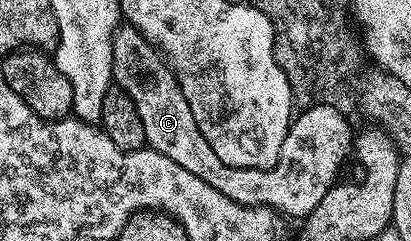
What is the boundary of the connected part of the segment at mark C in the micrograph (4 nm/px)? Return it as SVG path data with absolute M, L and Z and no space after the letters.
M127 23L121 24L116 30L116 34L112 37L112 80L119 88L123 89L126 95L130 95L130 99L134 103L134 107L138 111L138 117L142 119L142 131L144 132L144 140L147 148L158 151L162 155L166 155L166 159L174 159L174 163L178 163L178 167L186 167L186 171L190 171L190 175L198 175L198 179L202 179L206 183L210 183L210 187L214 187L218 191L222 191L222 195L226 195L230 199L234 199L234 203L242 203L243 205L267 205L269 209L275 209L277 213L285 215L287 218L300 217L299 219L307 219L314 211L314 207L318 207L318 203L322 203L322 195L326 195L326 191L330 191L330 187L335 185L341 176L340 168L344 165L344 160L350 157L354 149L354 129L348 126L348 121L332 106L332 103L308 107L303 111L295 114L294 120L288 126L288 134L282 143L282 151L278 155L278 163L272 165L268 169L251 169L250 167L230 167L230 163L222 163L222 159L218 159L218 155L214 155L214 147L210 147L210 143L206 143L206 139L202 135L202 131L198 131L198 123L194 123L194 111L190 111L190 103L186 103L186 95L182 95L182 87L176 78L176 72L172 70L168 64L165 54L161 53L157 46L148 41L143 34L139 33L134 26Z

